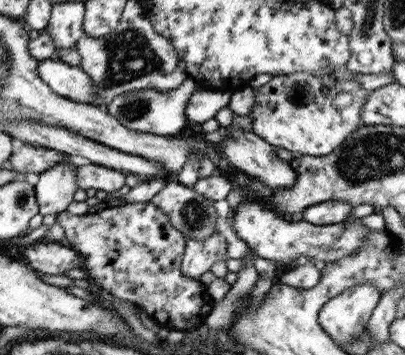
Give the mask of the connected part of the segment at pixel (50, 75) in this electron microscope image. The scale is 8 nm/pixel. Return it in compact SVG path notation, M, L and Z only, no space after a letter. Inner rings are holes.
M49 58L39 61L36 70L37 75L57 95L77 103L98 101L92 79L81 68Z

